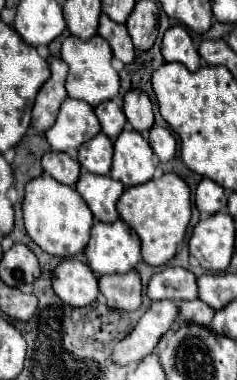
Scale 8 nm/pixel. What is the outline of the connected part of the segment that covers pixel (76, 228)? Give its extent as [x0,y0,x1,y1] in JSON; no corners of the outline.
[23,175,93,257]

